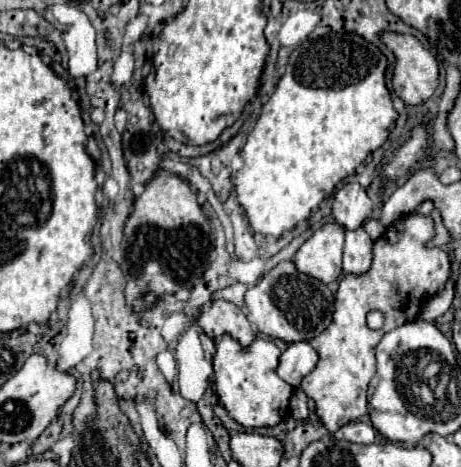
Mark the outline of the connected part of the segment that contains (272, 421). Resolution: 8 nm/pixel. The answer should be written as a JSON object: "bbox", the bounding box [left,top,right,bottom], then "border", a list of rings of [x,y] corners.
{"bbox":[212,336,294,428],"border":[[[222,336],[216,342],[216,354],[212,360],[214,388],[220,404],[244,428],[276,426],[288,416],[288,402],[294,394],[294,388],[276,374],[280,354],[282,352],[274,342],[262,338],[256,338],[248,348],[242,348],[230,336]]]}

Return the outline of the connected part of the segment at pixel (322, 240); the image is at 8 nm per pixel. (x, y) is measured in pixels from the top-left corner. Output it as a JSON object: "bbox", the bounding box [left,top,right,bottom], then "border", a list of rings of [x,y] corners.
{"bbox":[294,222,344,284],"border":[[[330,222],[316,230],[294,256],[294,264],[300,272],[330,284],[342,274],[342,248],[344,228]]]}

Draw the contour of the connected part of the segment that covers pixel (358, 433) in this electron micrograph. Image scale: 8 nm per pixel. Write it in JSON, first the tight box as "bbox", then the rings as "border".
{"bbox":[334,422,376,444],"border":[[[350,422],[346,426],[342,426],[334,438],[338,440],[348,440],[348,442],[354,442],[354,444],[372,444],[376,434],[374,434],[374,428],[372,424],[366,424],[366,422]]]}

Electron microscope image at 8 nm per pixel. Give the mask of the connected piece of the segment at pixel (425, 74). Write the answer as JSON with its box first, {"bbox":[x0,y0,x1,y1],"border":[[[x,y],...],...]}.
{"bbox":[382,34,440,106],"border":[[[382,34],[382,42],[396,54],[396,68],[394,68],[394,78],[392,78],[396,96],[402,98],[408,106],[424,104],[438,88],[440,68],[438,68],[436,56],[430,50],[426,50],[414,36]]]}

